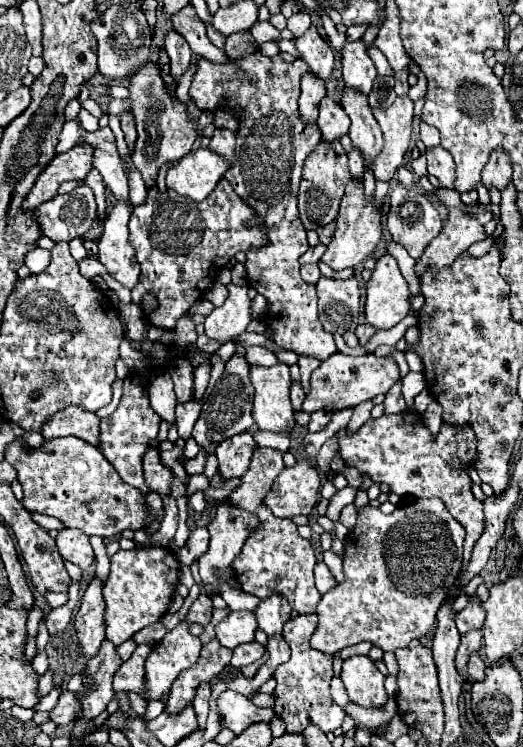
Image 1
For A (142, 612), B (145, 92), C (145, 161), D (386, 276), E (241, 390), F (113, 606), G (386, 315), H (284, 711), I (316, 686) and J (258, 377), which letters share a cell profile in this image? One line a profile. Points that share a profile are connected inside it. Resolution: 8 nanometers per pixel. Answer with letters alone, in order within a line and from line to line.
A F
B C
D G
E
H I
J

